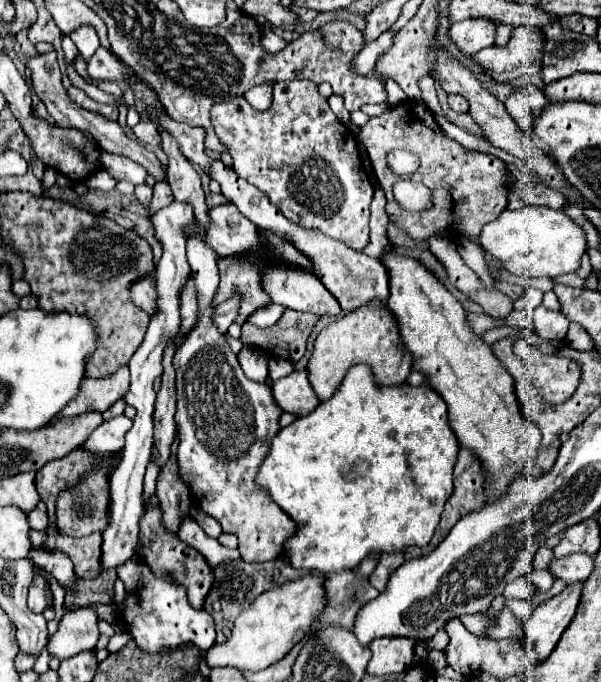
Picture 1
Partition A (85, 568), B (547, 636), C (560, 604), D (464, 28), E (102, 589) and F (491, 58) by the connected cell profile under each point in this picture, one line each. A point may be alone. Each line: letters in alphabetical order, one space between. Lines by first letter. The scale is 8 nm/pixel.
A
B C
D
E
F

